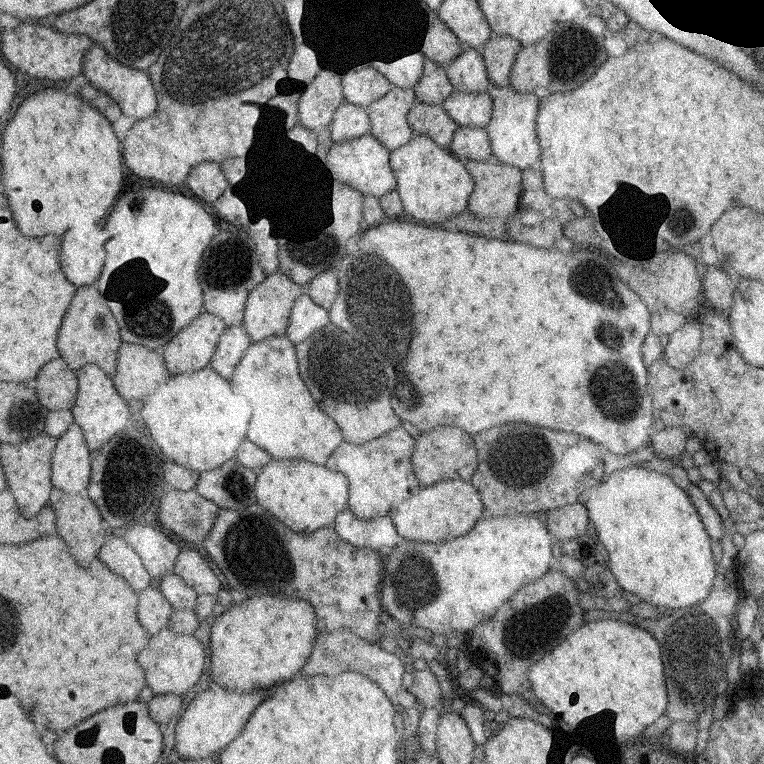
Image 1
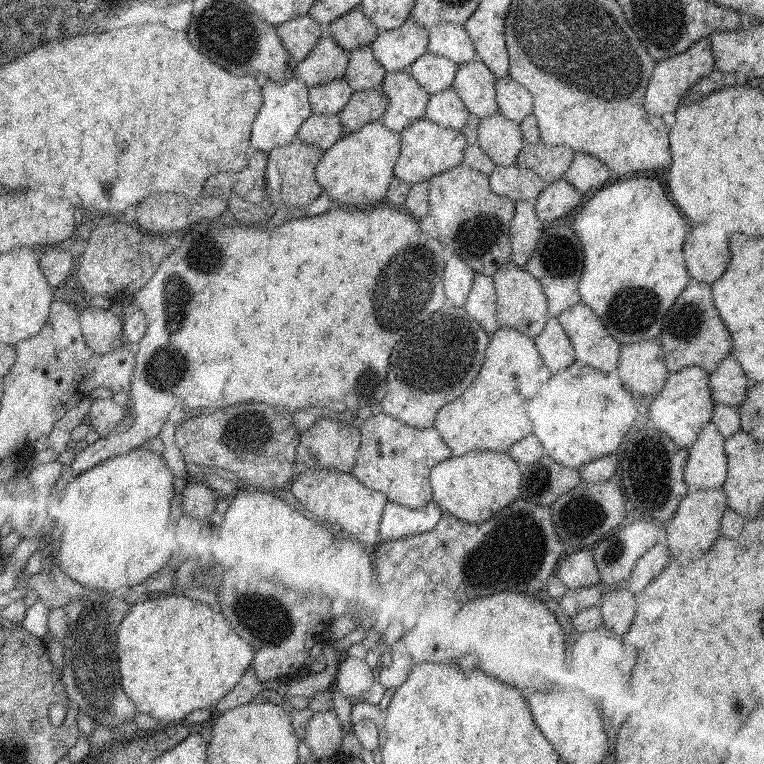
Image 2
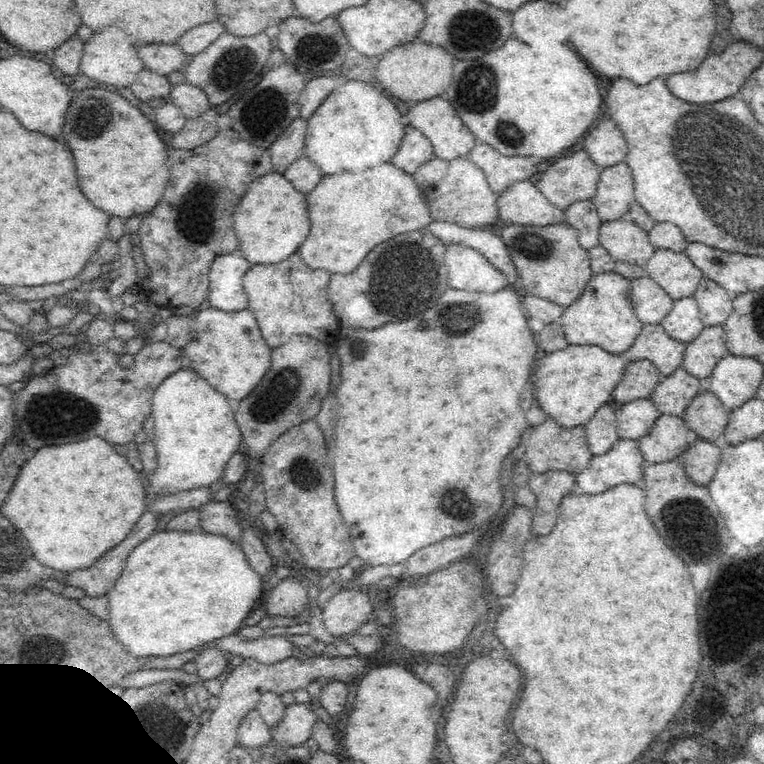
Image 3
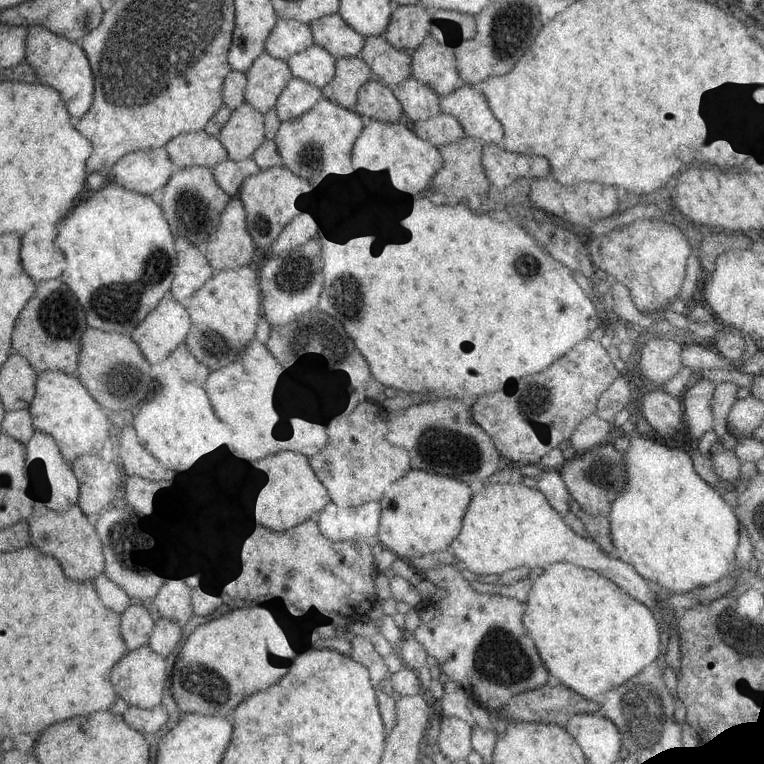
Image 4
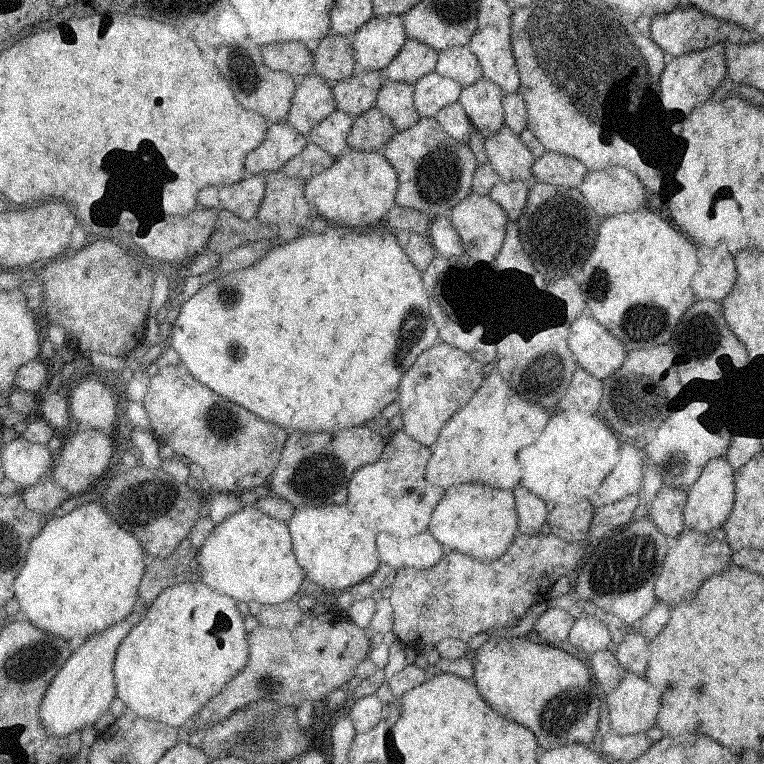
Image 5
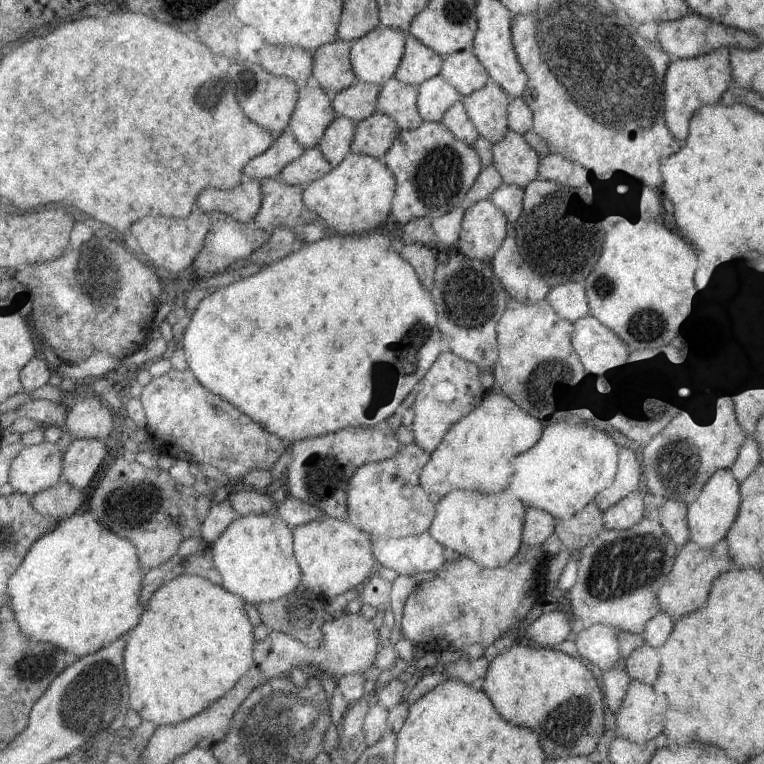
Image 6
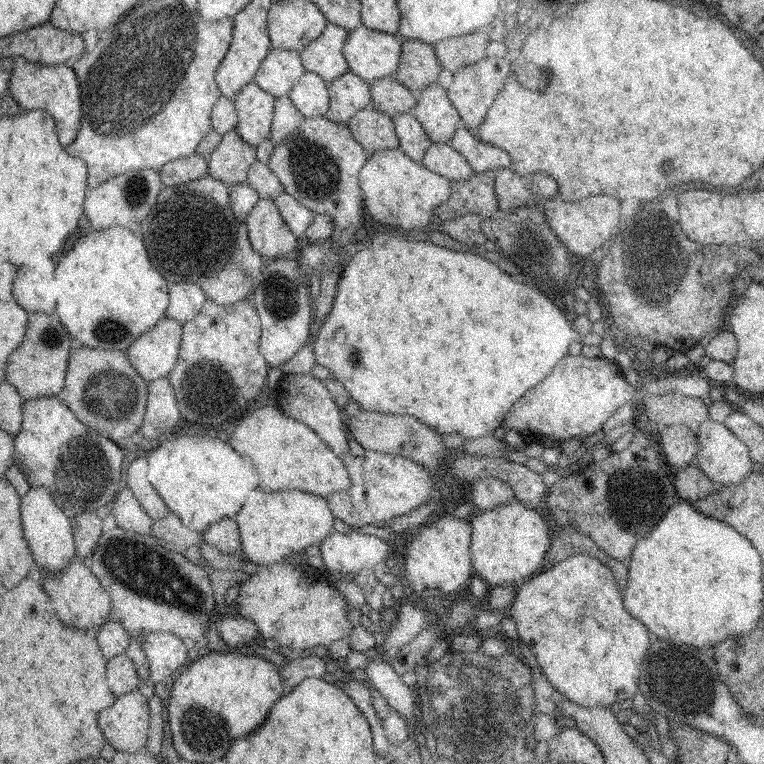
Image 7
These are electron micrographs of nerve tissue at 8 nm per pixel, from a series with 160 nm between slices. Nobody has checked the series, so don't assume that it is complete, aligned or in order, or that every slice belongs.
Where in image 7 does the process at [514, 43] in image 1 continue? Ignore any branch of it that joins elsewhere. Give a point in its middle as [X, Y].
[456, 53]

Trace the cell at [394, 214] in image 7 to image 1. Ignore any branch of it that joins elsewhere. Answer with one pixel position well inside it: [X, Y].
[433, 185]

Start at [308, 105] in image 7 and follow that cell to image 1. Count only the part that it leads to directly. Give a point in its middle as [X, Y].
[362, 87]

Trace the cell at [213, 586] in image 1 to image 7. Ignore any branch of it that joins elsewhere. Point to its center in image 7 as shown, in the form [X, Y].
[166, 653]

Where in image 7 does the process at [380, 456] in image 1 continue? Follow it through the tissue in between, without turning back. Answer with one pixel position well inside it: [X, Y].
[384, 486]

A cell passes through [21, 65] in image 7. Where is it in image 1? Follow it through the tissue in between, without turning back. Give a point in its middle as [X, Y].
[130, 89]

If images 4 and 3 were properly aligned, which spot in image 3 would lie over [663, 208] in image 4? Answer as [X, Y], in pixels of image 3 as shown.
[479, 642]

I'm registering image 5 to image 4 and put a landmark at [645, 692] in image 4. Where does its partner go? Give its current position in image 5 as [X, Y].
[119, 722]

